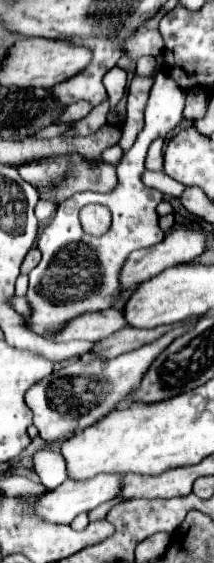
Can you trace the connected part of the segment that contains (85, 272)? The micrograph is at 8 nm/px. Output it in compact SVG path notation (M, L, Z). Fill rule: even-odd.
M158 71L144 111L144 129L132 149L126 151L118 163L118 187L110 193L74 193L70 199L58 205L56 215L42 229L38 237L42 261L30 271L30 287L26 295L32 305L32 317L28 327L34 333L54 333L62 329L62 325L72 317L110 307L120 295L118 275L130 251L152 247L164 239L164 231L158 225L156 213L156 205L162 201L162 193L146 187L142 183L142 173L146 171L144 161L150 143L154 139L166 137L182 121L184 99L186 91L180 85L174 85L174 81L166 77L166 73ZM88 203L100 203L110 209L112 225L108 233L94 237L82 229L78 213Z

